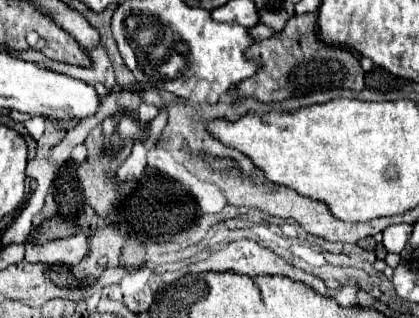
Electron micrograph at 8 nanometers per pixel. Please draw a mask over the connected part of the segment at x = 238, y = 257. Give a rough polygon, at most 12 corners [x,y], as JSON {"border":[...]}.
{"border":[[250,239],[228,243],[190,271],[286,275],[334,297],[320,277]]}

